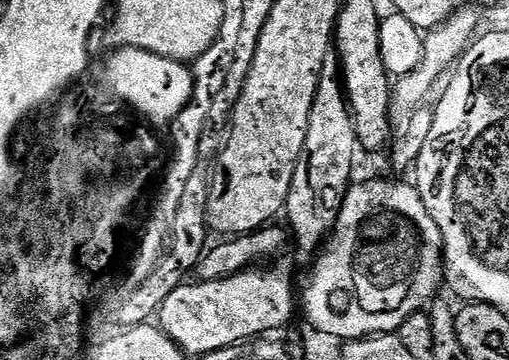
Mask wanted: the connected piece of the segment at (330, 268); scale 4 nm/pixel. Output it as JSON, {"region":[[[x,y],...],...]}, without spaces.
{"region":[[[387,179],[357,183],[348,186],[334,228],[310,268],[311,276],[303,291],[306,322],[342,341],[398,332],[405,317],[424,310],[425,305],[436,298],[439,283],[441,287],[444,282],[441,235],[414,186],[410,182],[390,183]]]}

